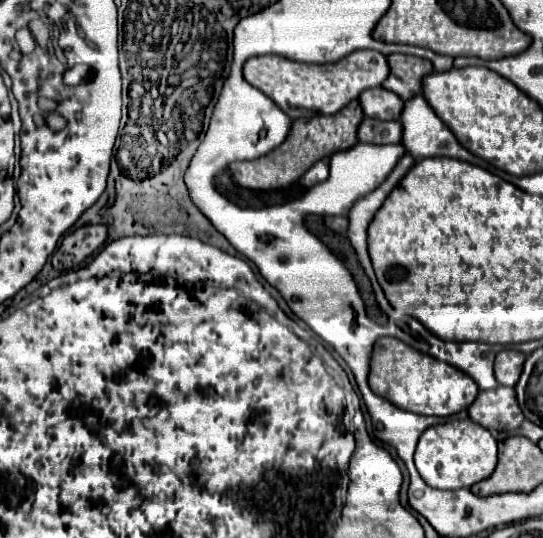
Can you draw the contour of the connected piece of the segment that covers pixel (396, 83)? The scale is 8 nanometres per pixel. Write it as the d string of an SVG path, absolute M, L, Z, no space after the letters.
M391 54L387 56L387 60L391 70L381 86L399 94L403 100L411 100L413 96L421 94L423 78L433 72L433 64L425 58L405 56L405 54Z

